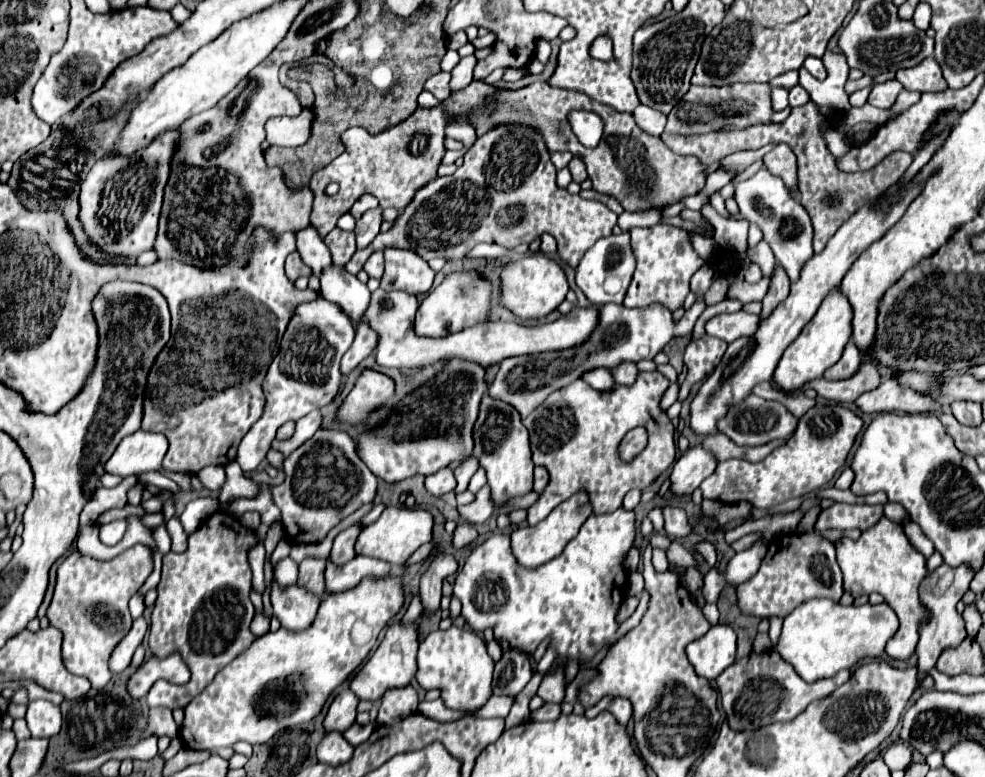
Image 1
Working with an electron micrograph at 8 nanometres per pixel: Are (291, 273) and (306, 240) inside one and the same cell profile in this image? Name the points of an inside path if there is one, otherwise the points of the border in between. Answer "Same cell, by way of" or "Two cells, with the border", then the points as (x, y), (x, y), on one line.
Two cells, with the border (297, 250), (301, 255), (303, 262), (305, 262), (305, 264), (307, 264), (307, 266), (312, 270), (312, 273)

